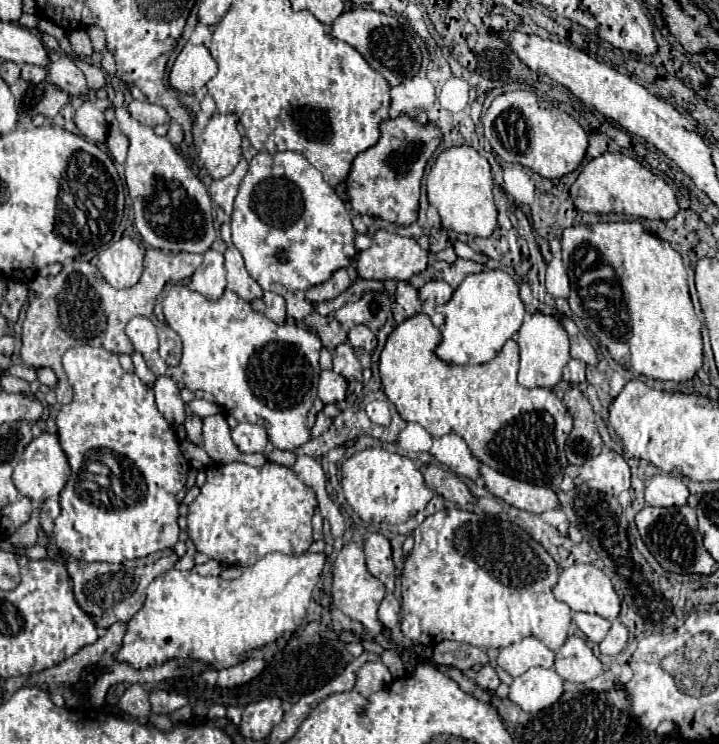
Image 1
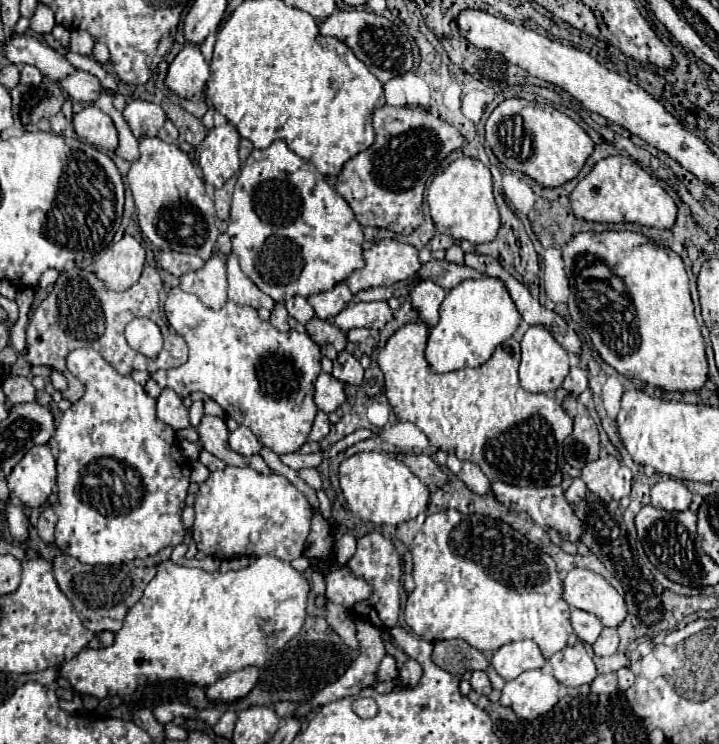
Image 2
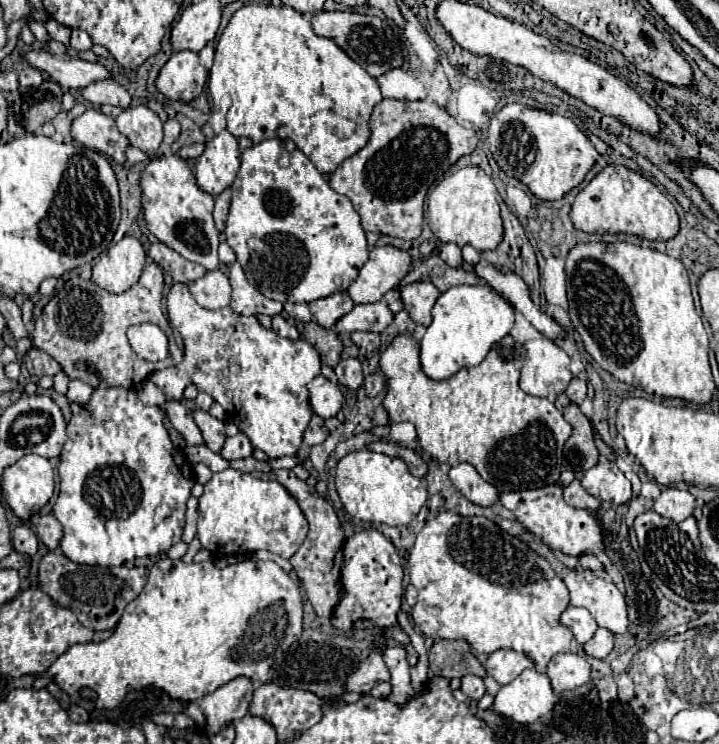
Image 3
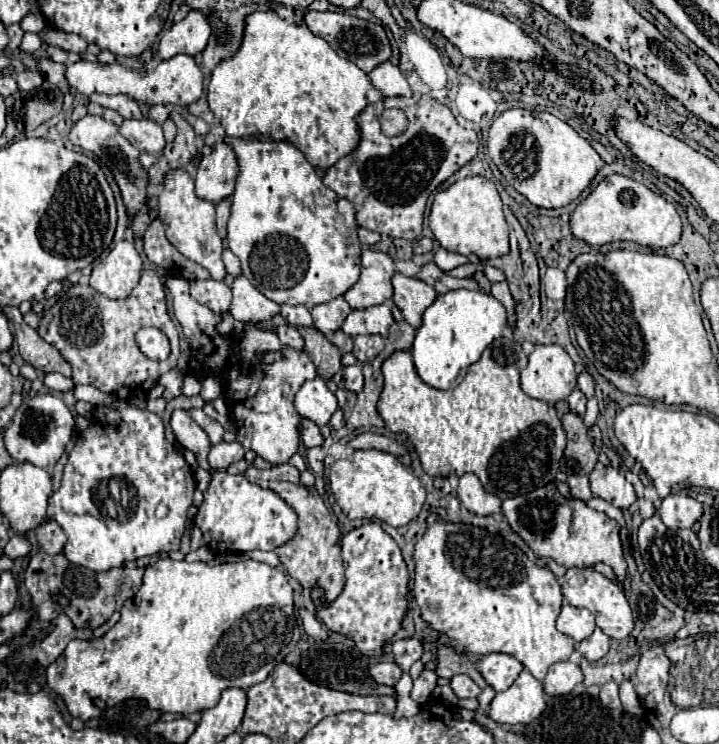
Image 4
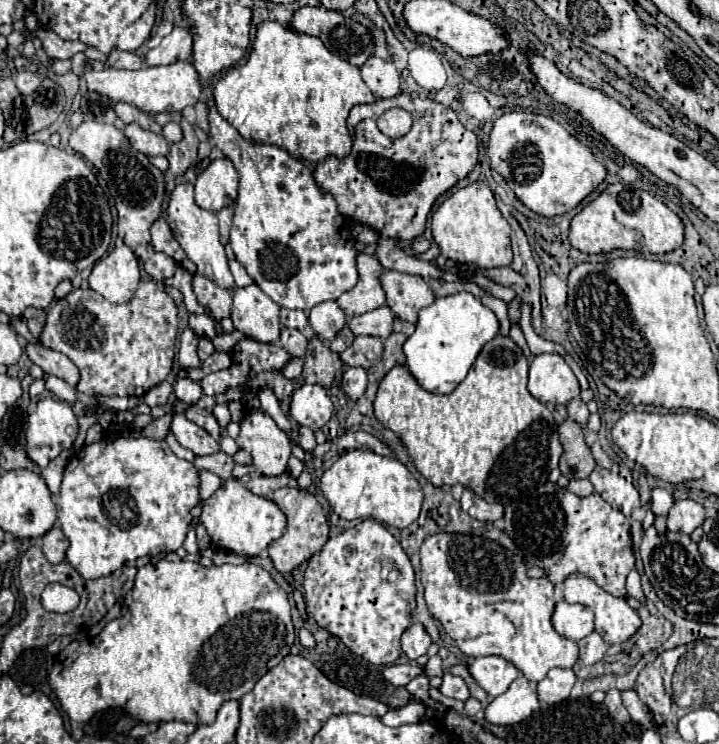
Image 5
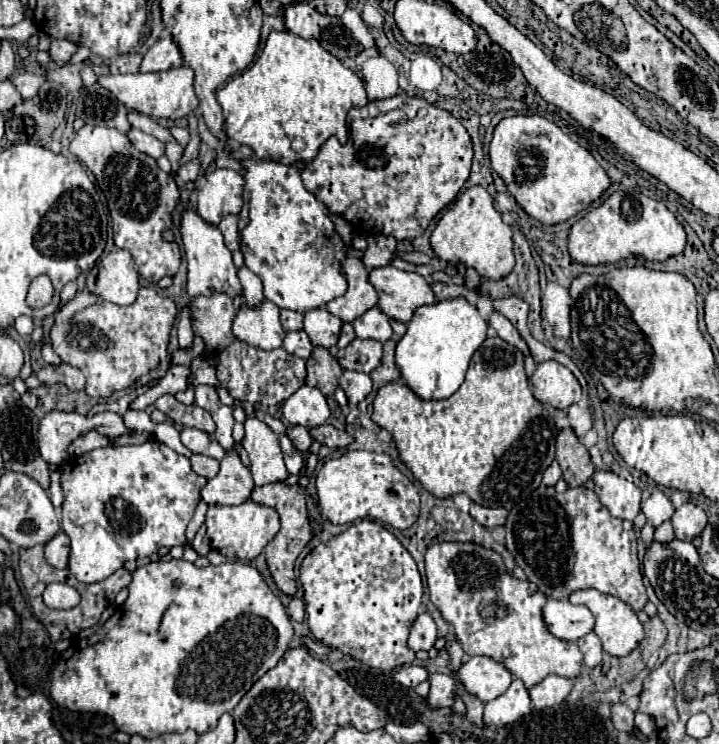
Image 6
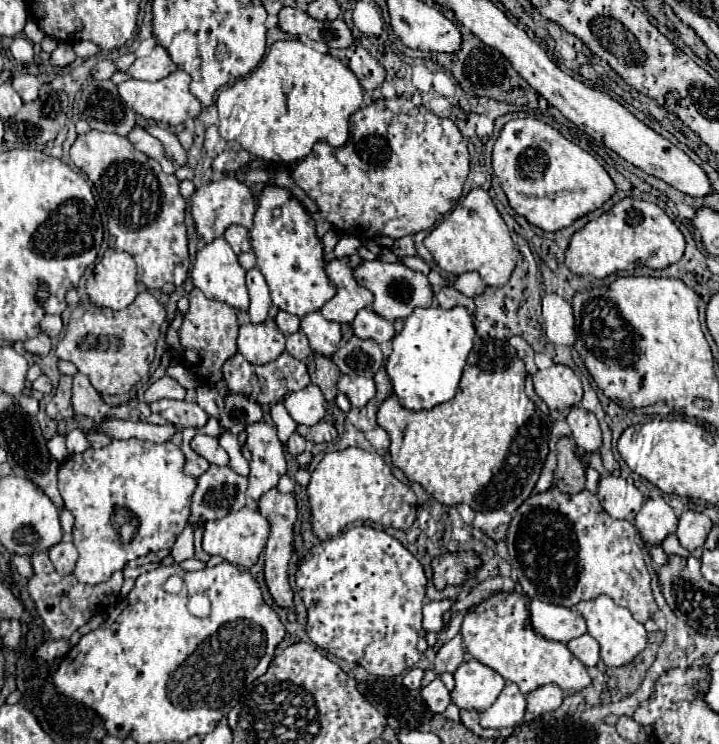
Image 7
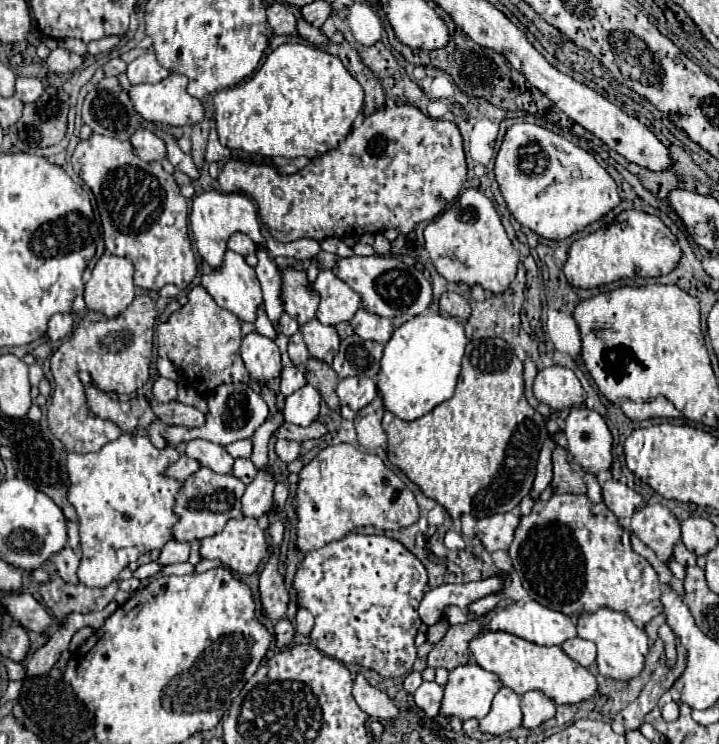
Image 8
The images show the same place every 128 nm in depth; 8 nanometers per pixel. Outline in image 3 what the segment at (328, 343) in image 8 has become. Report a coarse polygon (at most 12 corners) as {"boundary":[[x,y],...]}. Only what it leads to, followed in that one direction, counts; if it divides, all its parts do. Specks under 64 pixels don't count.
{"boundary":[[348,292],[314,300],[310,306],[320,326],[332,328],[354,308]]}

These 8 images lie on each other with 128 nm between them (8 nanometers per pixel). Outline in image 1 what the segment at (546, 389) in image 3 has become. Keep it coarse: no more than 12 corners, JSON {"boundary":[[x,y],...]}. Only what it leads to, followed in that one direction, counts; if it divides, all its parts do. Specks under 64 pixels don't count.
{"boundary":[[526,314],[518,382],[554,388],[570,360],[562,322]]}

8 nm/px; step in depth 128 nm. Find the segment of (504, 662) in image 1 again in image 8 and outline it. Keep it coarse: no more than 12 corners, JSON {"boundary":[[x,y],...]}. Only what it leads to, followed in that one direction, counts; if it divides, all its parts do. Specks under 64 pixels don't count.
{"boundary":[[478,664],[454,668],[440,712],[484,718],[502,682]]}

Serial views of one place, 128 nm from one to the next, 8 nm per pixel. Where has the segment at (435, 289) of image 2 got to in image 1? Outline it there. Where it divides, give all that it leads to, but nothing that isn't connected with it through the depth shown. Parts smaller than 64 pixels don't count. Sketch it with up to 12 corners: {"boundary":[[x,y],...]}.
{"boundary":[[444,280],[420,288],[422,312],[432,324],[444,326],[444,306],[454,288]]}

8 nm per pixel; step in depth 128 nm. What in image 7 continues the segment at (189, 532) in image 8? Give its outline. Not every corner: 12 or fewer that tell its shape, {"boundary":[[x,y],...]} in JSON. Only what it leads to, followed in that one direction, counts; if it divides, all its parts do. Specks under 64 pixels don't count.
{"boundary":[[210,466],[192,496],[192,524],[246,504],[248,478]]}

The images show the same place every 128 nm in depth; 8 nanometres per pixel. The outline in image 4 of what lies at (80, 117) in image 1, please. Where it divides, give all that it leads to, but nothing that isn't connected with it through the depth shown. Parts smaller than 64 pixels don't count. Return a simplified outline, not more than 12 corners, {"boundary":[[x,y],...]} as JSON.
{"boundary":[[86,114],[70,142],[98,156],[122,190],[132,230],[150,224],[138,150],[102,116]]}

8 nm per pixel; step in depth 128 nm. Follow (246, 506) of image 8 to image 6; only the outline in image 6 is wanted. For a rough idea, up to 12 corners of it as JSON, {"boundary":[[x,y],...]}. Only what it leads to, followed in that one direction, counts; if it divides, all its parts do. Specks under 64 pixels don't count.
{"boundary":[[258,418],[244,422],[242,448],[254,484],[288,478],[280,436]]}

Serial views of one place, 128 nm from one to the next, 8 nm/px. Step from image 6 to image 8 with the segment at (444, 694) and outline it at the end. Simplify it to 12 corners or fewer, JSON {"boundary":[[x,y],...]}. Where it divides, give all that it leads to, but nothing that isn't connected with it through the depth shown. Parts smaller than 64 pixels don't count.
{"boundary":[[422,682],[414,694],[418,708],[434,718],[440,712],[444,686]]}

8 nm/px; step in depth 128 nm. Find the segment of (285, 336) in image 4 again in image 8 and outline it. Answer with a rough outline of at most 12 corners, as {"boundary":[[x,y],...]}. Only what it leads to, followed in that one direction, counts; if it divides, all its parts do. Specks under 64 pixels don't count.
{"boundary":[[300,332],[290,336],[288,356],[296,366],[308,360]]}

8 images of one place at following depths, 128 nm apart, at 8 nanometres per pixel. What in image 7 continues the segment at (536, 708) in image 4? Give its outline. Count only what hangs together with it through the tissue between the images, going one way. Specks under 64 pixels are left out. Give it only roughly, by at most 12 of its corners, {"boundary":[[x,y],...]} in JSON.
{"boundary":[[506,684],[480,714],[482,728],[512,728],[522,722],[526,696]]}

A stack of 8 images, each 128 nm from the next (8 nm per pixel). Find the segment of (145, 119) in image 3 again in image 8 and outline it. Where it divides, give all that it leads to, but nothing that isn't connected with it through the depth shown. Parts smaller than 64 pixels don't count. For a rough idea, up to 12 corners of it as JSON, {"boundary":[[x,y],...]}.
{"boundary":[[146,128],[132,134],[136,154],[142,160],[164,160],[166,146]]}

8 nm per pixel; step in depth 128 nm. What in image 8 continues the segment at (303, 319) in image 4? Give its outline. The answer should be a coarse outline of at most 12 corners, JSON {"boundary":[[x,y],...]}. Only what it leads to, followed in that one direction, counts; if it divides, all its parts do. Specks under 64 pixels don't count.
{"boundary":[[284,314],[280,318],[280,332],[292,336],[298,332],[298,322]]}

